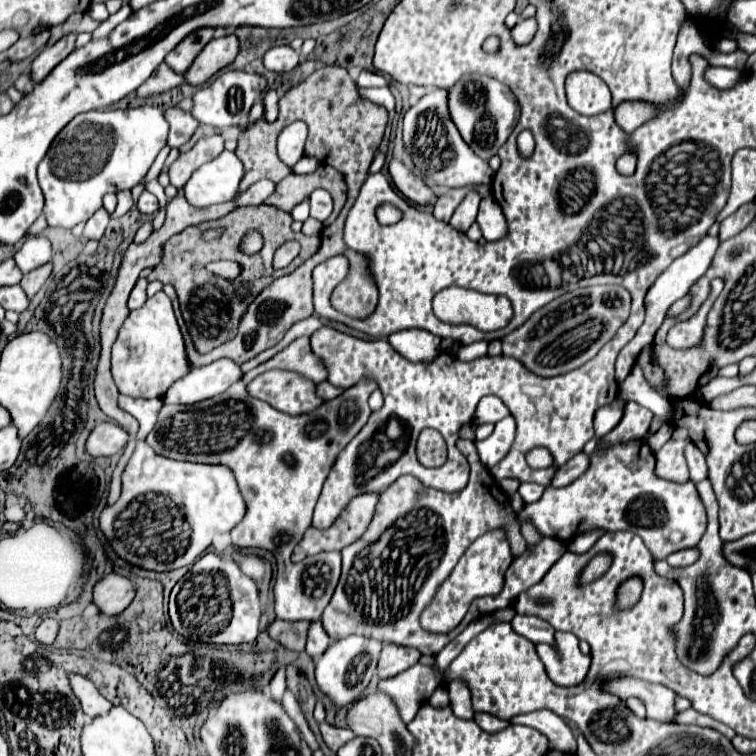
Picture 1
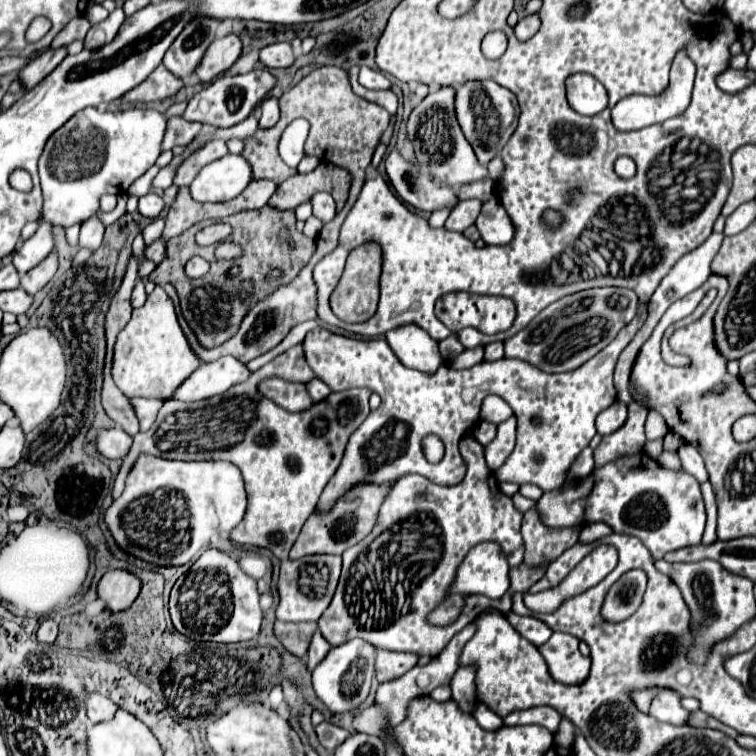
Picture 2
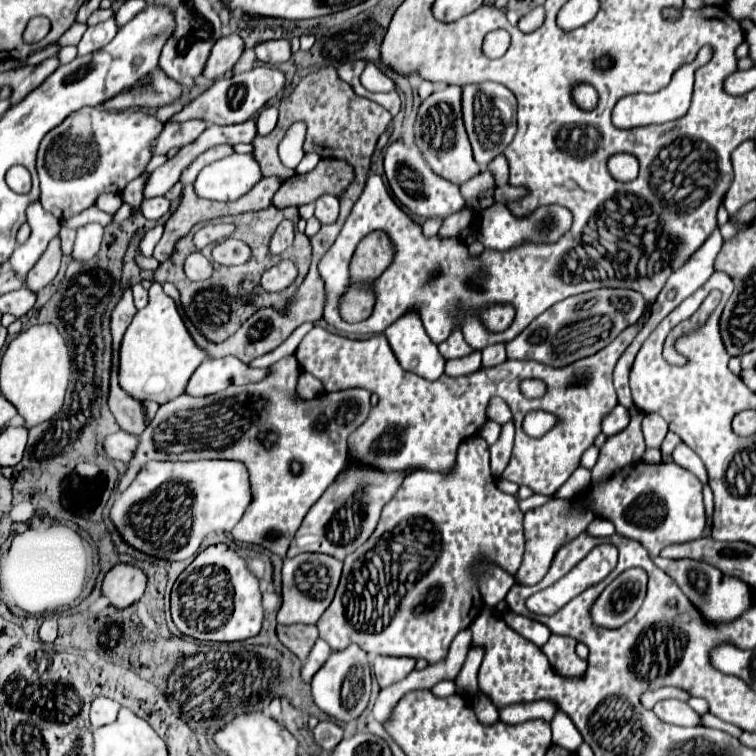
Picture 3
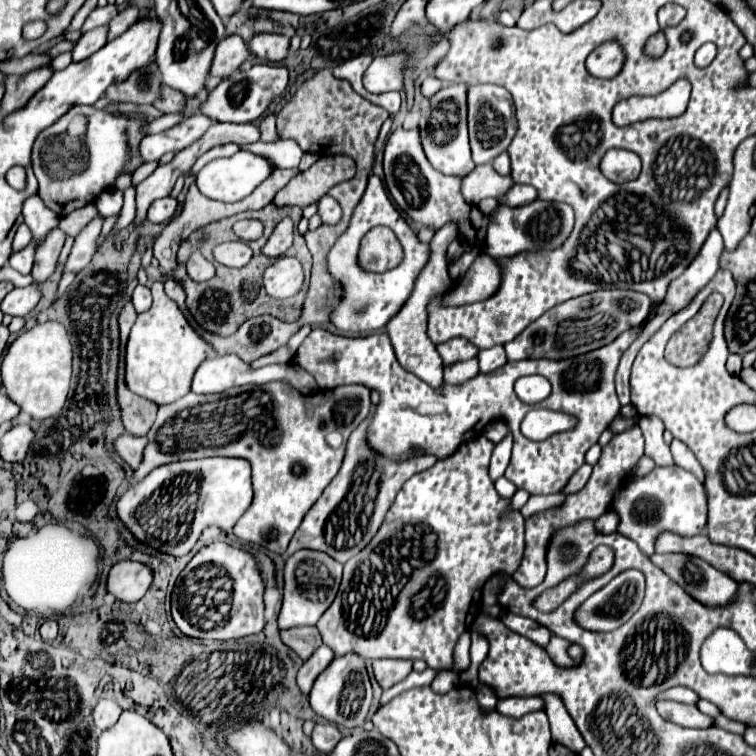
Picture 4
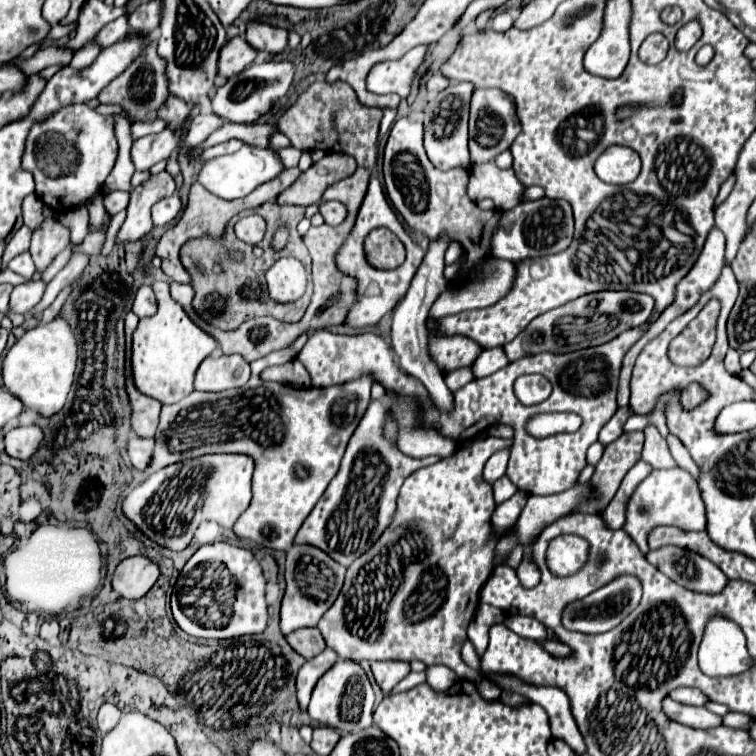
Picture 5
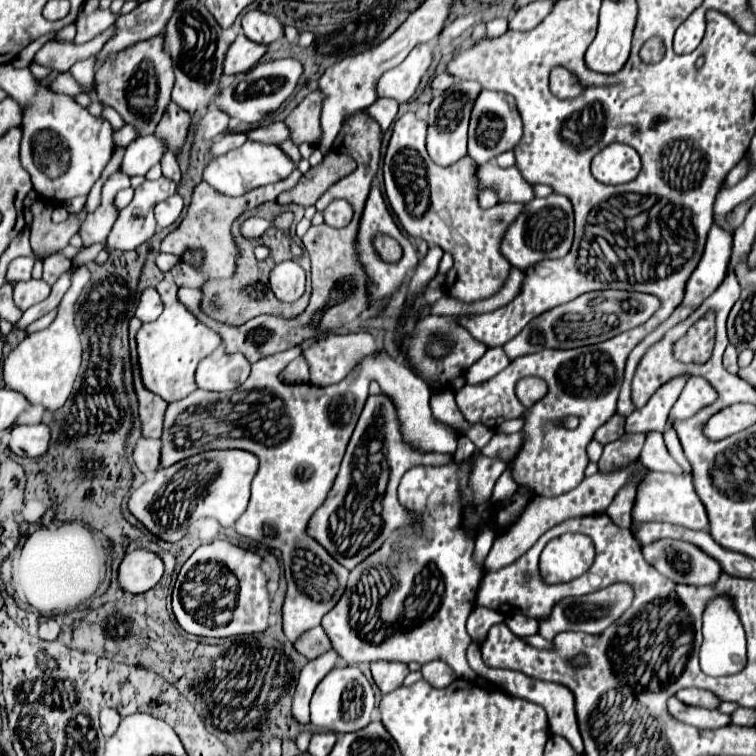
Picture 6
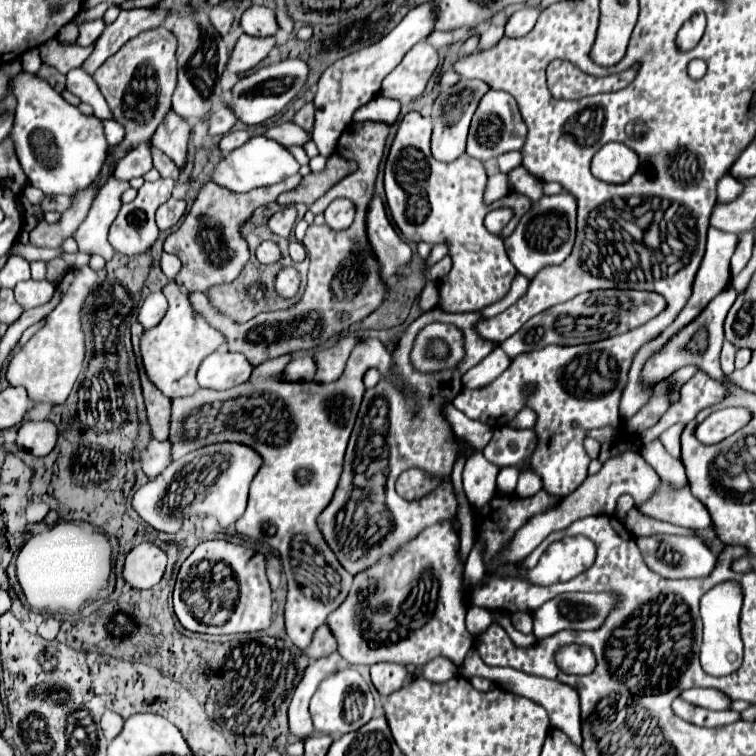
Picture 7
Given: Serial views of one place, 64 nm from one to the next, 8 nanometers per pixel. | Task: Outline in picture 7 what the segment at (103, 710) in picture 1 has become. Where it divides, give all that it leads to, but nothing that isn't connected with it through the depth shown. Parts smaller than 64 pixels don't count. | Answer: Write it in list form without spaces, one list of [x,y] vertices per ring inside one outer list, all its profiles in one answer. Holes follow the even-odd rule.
[[[104,712],[104,716],[102,716],[102,732],[104,732],[108,742],[118,736],[122,726],[124,726],[122,716],[118,716],[116,712]]]

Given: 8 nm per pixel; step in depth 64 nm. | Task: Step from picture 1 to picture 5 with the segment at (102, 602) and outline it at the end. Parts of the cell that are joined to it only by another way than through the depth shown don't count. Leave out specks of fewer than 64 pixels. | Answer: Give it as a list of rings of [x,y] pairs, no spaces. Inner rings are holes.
[[[130,556],[122,560],[112,576],[112,586],[122,598],[142,598],[158,580],[160,566],[146,556]]]

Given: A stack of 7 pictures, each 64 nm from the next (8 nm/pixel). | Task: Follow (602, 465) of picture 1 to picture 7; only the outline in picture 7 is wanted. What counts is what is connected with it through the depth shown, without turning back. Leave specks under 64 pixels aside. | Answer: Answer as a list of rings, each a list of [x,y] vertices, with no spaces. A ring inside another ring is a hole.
[[[664,482],[660,490],[640,506],[640,510],[648,516],[662,518],[686,528],[708,528],[712,524],[708,508],[692,496],[690,488],[672,492],[672,488],[668,488],[668,484]]]

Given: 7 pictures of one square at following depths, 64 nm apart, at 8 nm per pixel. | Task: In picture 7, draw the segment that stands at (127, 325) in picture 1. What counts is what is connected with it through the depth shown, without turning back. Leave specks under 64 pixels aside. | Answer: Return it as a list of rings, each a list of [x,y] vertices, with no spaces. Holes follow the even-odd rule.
[[[170,282],[164,286],[164,296],[168,298],[168,312],[162,318],[162,322],[152,328],[146,330],[142,336],[142,362],[144,368],[150,376],[150,380],[172,400],[180,398],[180,396],[190,396],[198,390],[198,382],[196,382],[196,372],[198,366],[202,364],[202,360],[206,356],[210,356],[212,352],[216,352],[216,348],[226,340],[224,334],[220,334],[218,330],[214,330],[190,304],[188,300],[188,292],[184,288],[180,288],[178,284]]]

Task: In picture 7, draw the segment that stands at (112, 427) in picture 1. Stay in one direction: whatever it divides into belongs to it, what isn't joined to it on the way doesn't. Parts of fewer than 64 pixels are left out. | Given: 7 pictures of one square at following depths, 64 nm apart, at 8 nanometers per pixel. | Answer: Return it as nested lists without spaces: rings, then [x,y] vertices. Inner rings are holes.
[[[152,440],[150,446],[142,452],[142,470],[148,478],[156,478],[172,462],[172,444]]]

